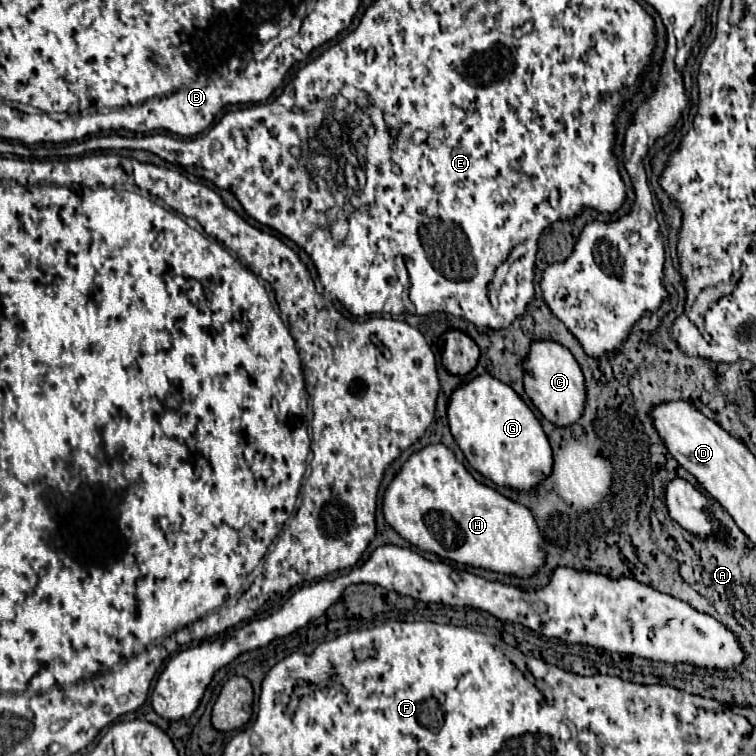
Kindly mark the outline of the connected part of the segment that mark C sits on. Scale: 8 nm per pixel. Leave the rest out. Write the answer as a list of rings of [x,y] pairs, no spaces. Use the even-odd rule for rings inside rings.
[[[533,340],[523,360],[523,386],[533,406],[555,426],[573,424],[585,406],[585,384],[581,368],[569,348],[555,340]]]

